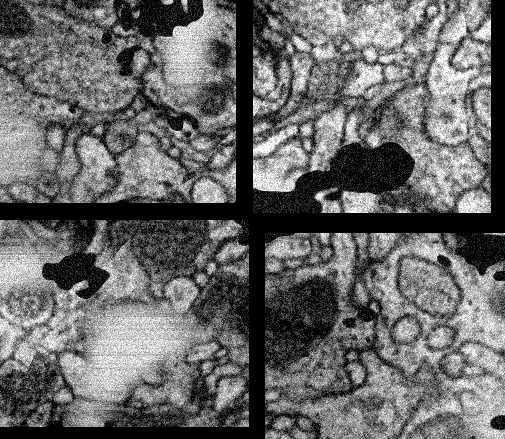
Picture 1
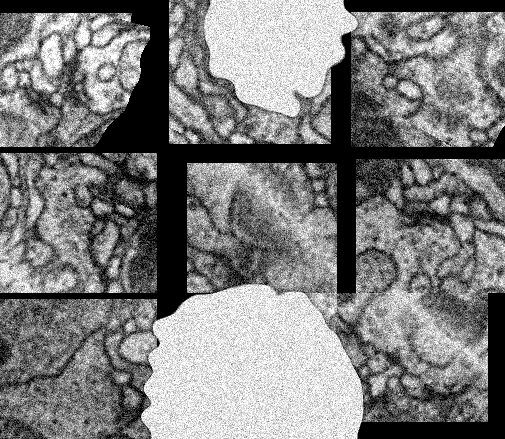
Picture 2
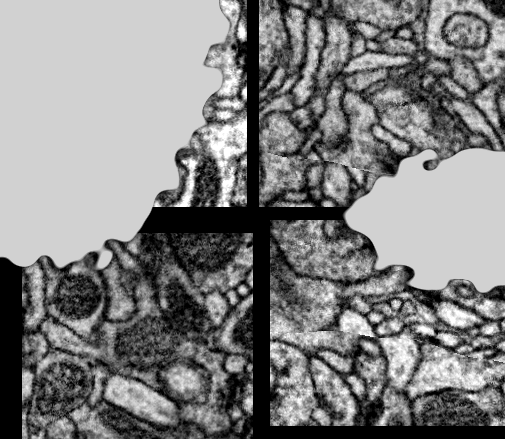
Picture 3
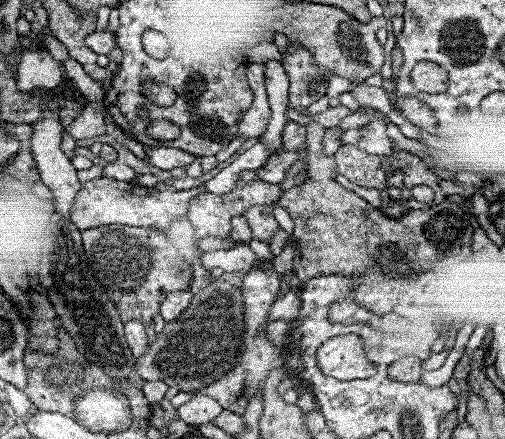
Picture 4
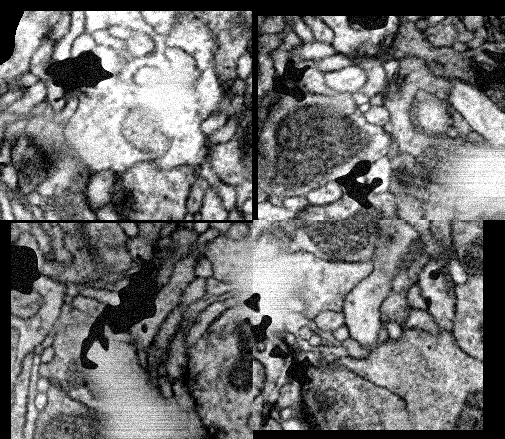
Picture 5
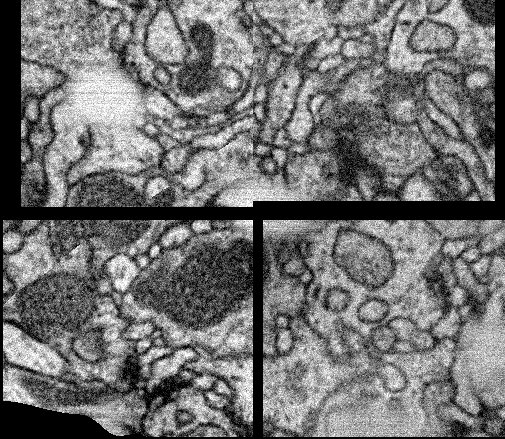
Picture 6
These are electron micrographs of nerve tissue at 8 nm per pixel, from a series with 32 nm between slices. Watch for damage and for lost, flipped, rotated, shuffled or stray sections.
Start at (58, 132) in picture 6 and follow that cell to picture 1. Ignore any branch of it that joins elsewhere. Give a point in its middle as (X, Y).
(99, 172)

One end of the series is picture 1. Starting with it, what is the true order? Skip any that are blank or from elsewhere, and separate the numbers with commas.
1, 6, 2, 5, 3, 4

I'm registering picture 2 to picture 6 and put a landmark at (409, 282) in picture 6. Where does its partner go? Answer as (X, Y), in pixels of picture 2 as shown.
(407, 244)

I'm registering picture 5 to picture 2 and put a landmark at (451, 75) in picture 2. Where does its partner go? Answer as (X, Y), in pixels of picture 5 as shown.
(223, 30)

